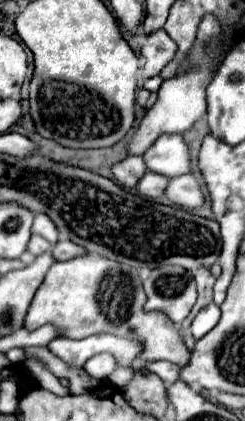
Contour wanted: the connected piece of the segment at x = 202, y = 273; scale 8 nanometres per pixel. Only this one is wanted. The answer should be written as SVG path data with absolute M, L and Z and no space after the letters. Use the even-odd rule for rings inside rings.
M198 268L198 270L194 272L194 280L196 280L196 284L198 284L198 302L194 304L190 316L184 320L184 324L182 324L184 328L188 328L188 326L192 324L194 316L198 314L198 310L202 310L204 306L208 306L208 304L212 302L212 286L214 286L216 278L212 276L210 268Z

